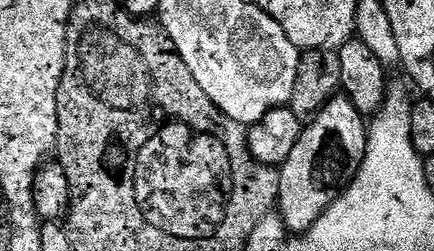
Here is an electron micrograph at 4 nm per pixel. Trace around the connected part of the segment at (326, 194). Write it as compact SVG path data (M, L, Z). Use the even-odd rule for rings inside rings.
M338 94L333 100L326 102L326 106L322 106L320 113L303 125L301 136L298 138L298 142L295 143L294 150L291 151L284 164L281 164L278 168L280 174L278 214L284 220L284 225L288 227L289 233L309 232L314 226L314 222L318 222L320 215L343 192L347 192L349 186L352 185L353 178L358 174L358 170L366 158L367 145L368 124L365 117L343 94Z

